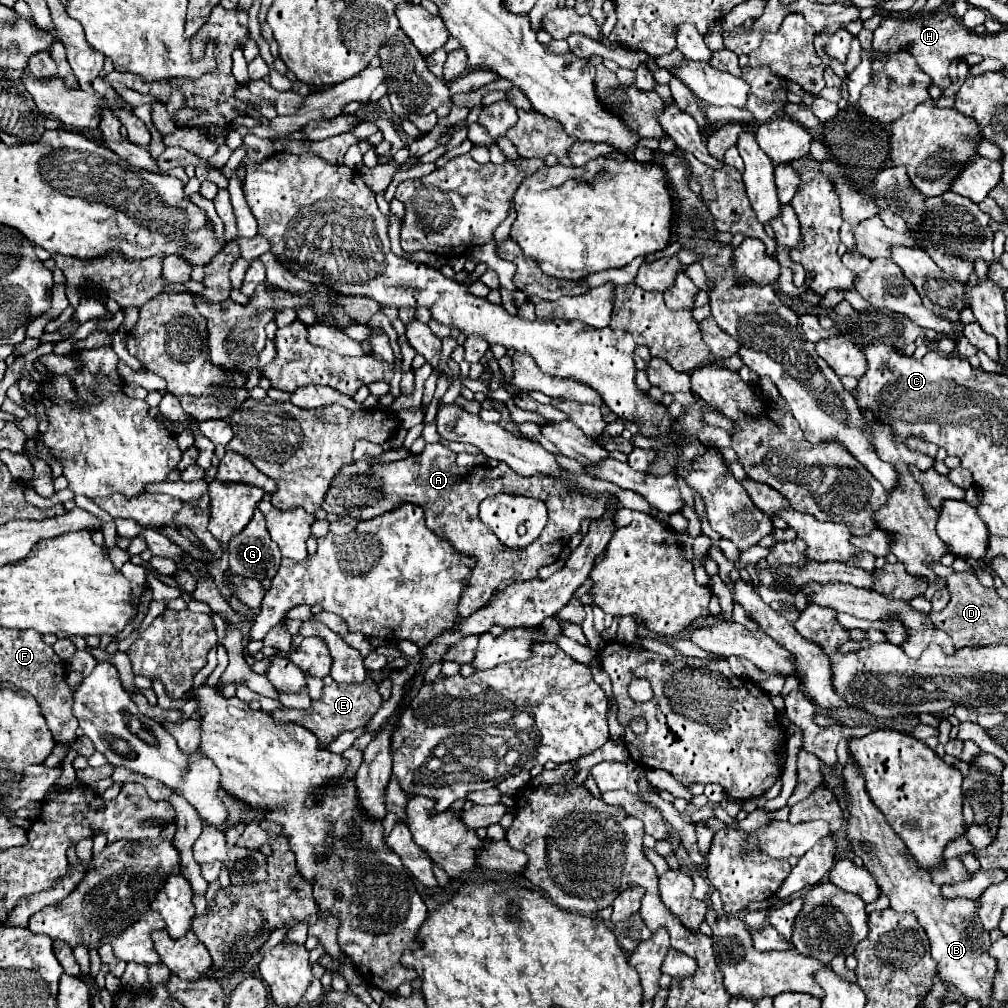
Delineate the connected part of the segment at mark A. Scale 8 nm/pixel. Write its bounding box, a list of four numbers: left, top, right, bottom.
[323,443,607,617]

